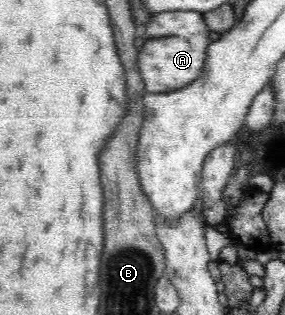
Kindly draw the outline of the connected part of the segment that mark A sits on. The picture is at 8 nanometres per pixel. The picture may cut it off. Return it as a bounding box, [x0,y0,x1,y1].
[138,33,211,94]

